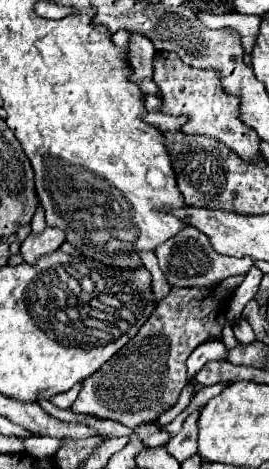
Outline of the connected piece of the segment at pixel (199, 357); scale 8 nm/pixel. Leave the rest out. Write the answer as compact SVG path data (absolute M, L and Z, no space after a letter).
M207 340L207 344L199 344L199 348L187 358L187 368L189 368L189 372L187 372L187 376L189 376L189 382L191 382L191 376L195 376L209 360L223 360L225 358L225 344L221 342L221 340Z

